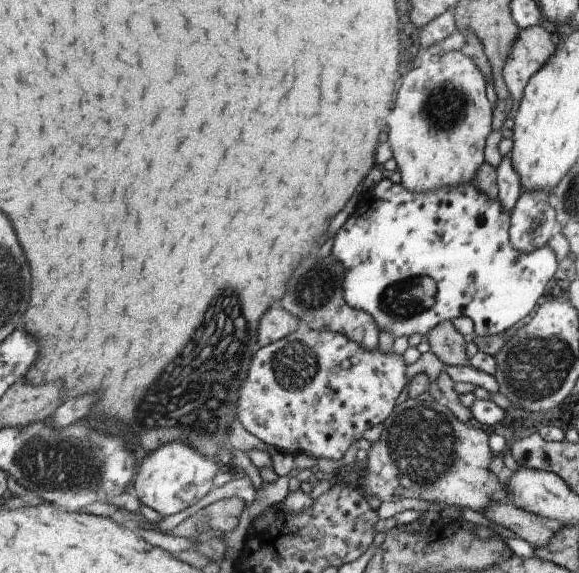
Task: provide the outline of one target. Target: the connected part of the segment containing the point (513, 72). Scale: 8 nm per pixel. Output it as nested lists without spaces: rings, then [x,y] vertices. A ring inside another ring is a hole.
[[[540,25],[522,29],[520,35],[516,35],[502,67],[502,79],[514,99],[514,105],[520,103],[530,77],[536,75],[554,51],[556,45],[550,41],[550,33],[546,33]]]

